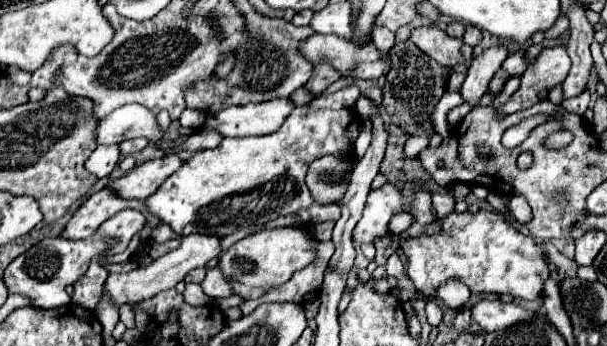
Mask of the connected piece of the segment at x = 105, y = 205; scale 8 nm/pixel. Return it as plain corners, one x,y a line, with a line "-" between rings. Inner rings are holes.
102,189
94,193
90,199
82,203
82,207
74,213
74,217
66,223
62,237
64,239
86,239
92,235
106,219
114,217
122,209
138,209
140,213
146,213
146,203
132,199
120,199
110,189

